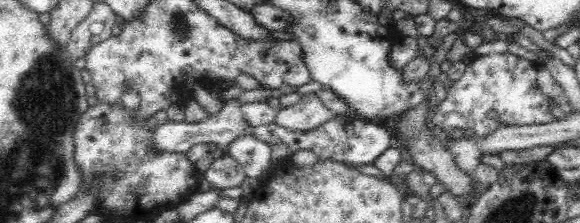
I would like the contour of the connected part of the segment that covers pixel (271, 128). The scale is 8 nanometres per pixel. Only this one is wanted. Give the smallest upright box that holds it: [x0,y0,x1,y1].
[250,116,395,165]

